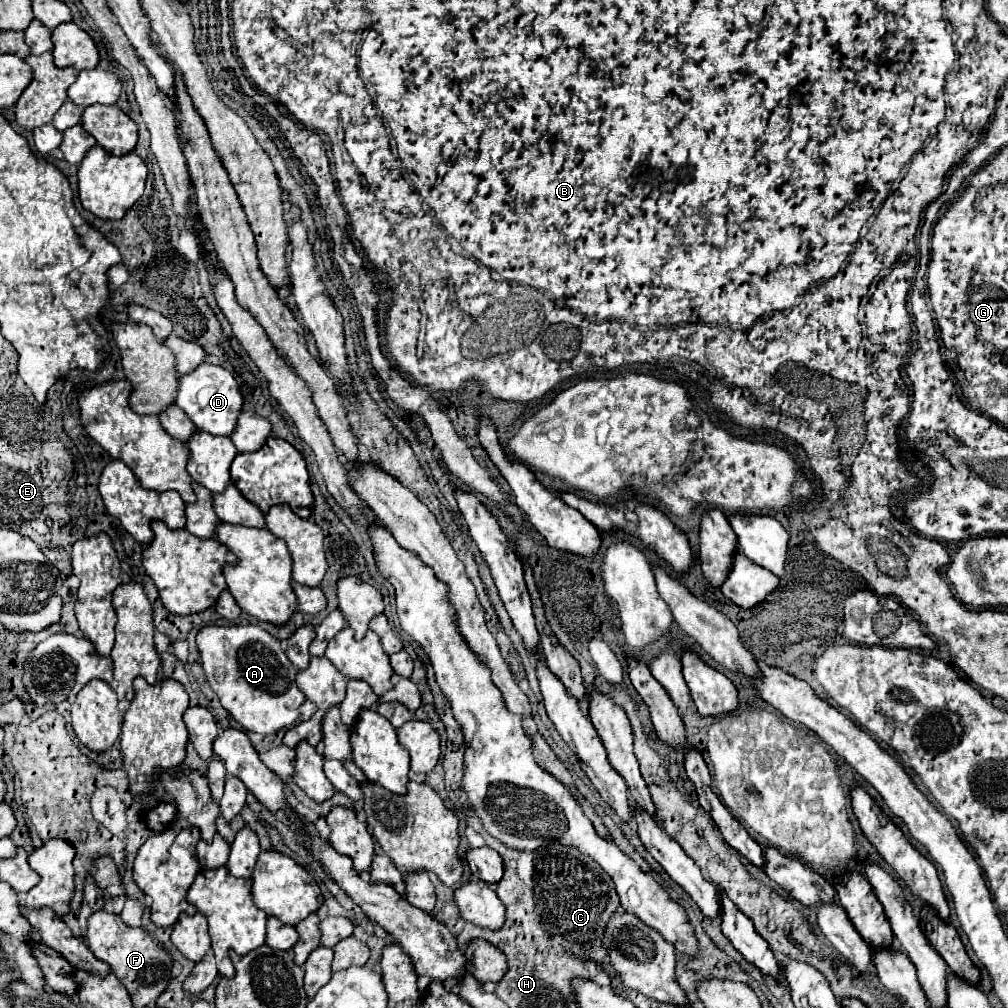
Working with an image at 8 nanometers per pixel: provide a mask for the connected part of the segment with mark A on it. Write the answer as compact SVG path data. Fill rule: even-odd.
M205 626L197 634L201 664L221 706L249 732L273 734L289 728L299 718L299 706L305 694L297 690L297 666L287 658L283 644L267 634L261 626Z

